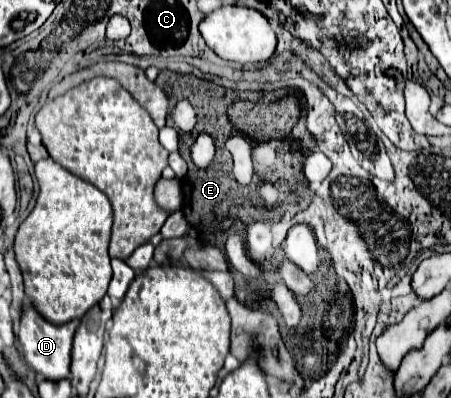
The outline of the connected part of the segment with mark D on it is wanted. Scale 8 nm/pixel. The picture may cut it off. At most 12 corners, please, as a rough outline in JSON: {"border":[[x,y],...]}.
{"border":[[22,308],[24,360],[48,380],[70,376],[80,320],[52,324]]}

